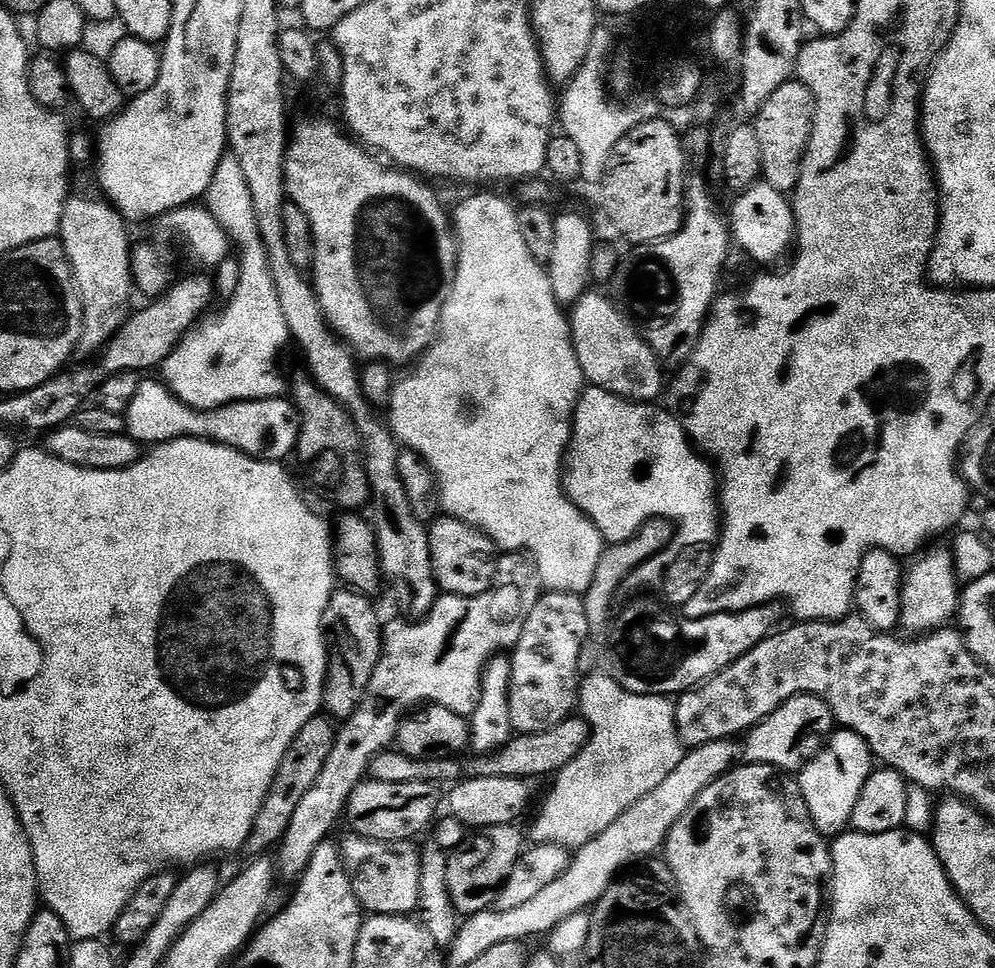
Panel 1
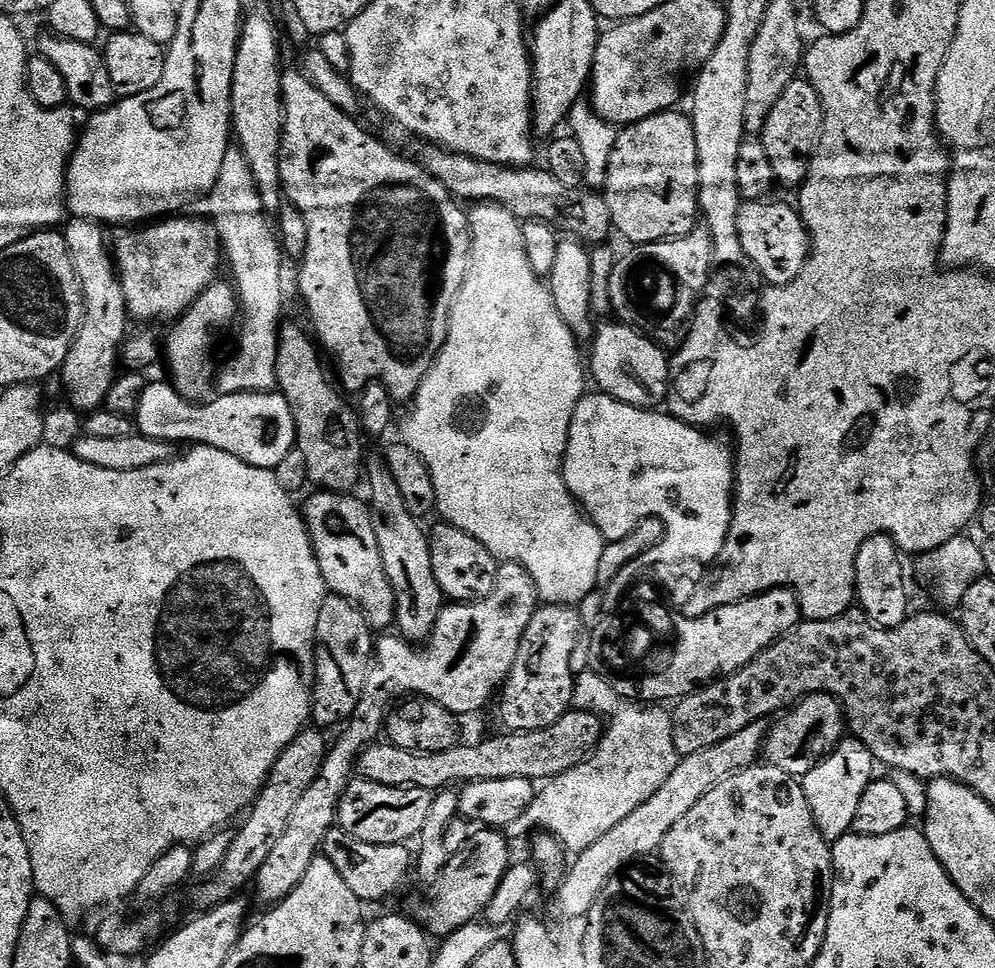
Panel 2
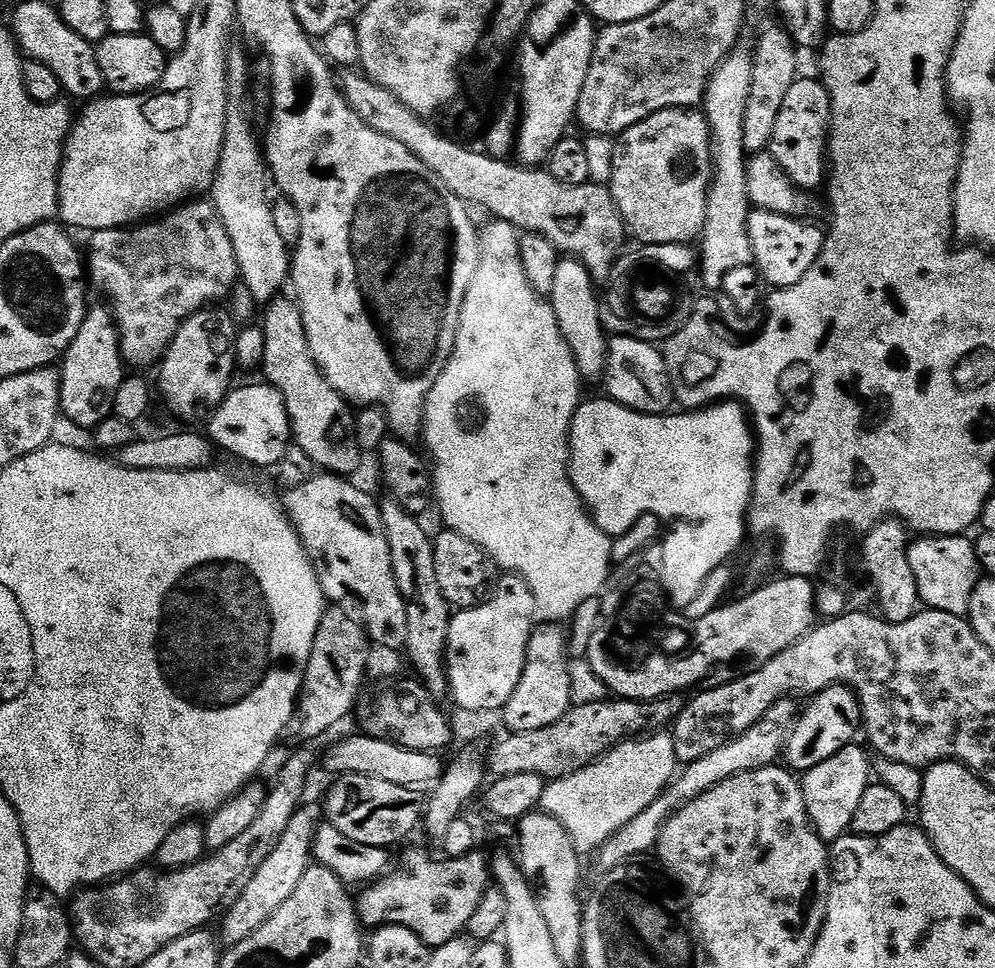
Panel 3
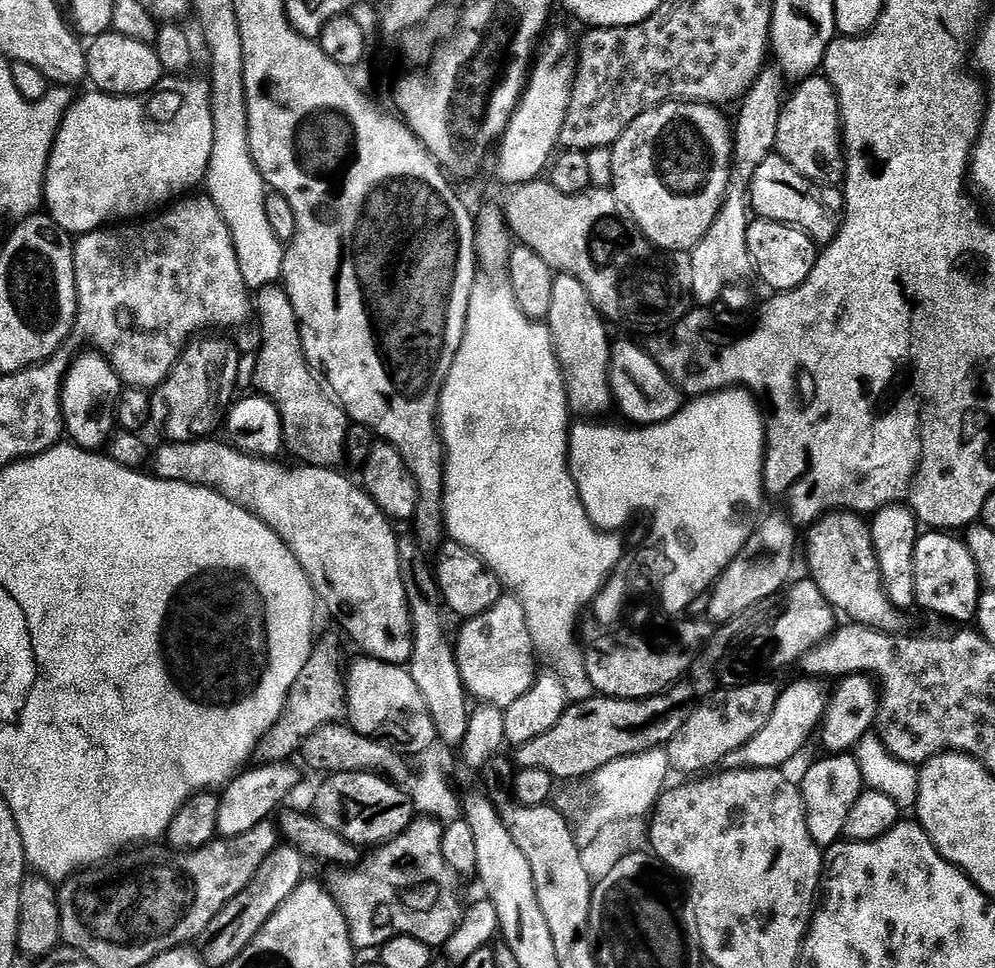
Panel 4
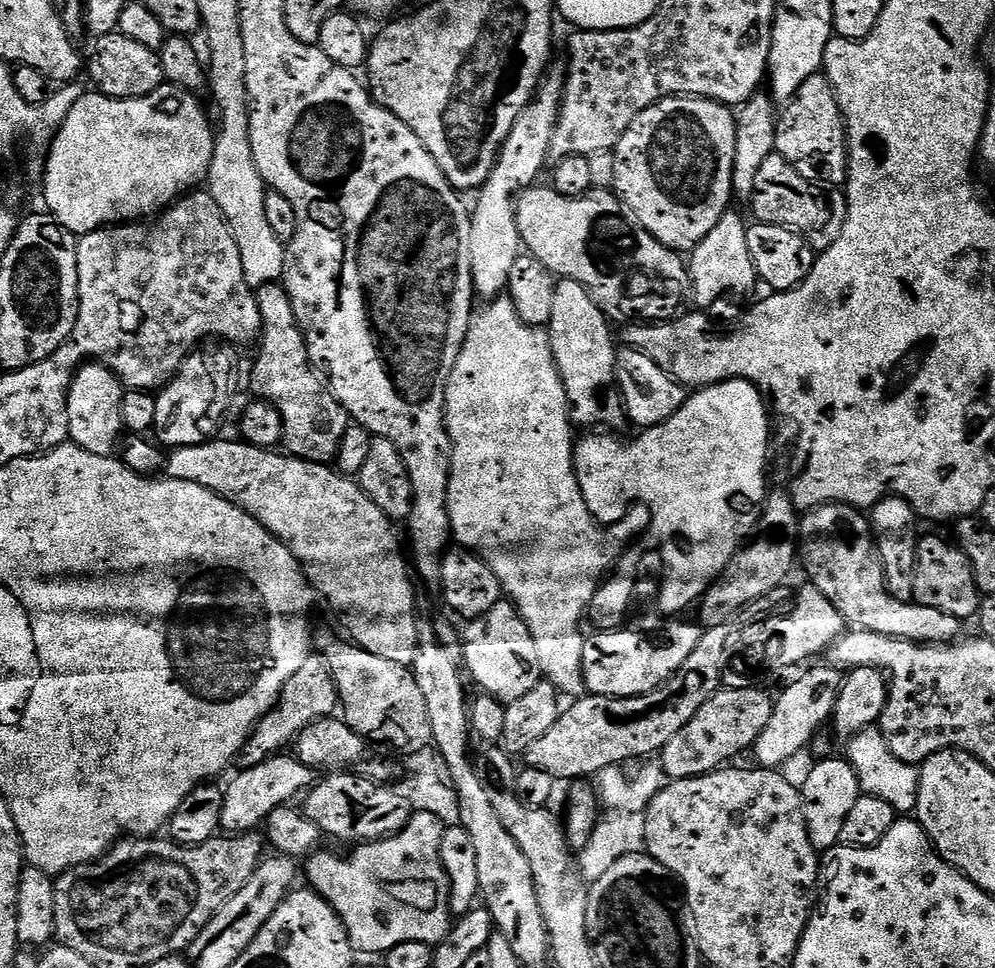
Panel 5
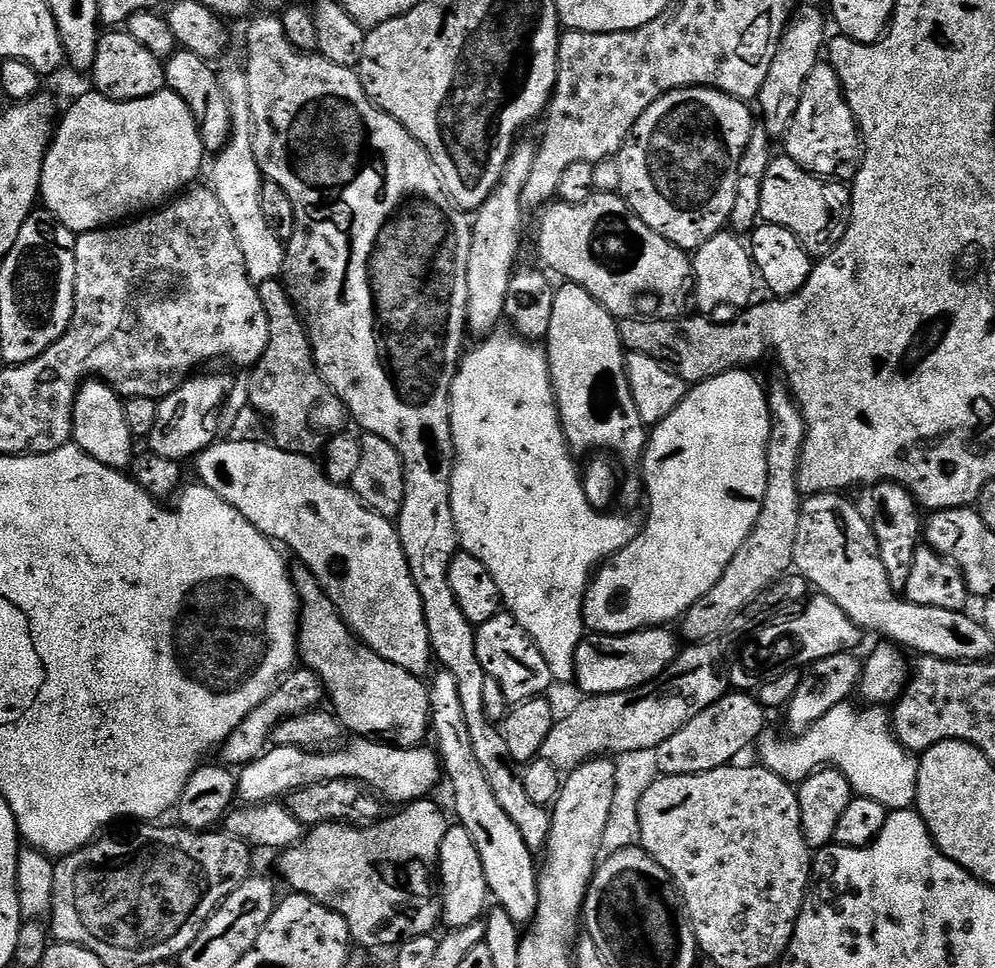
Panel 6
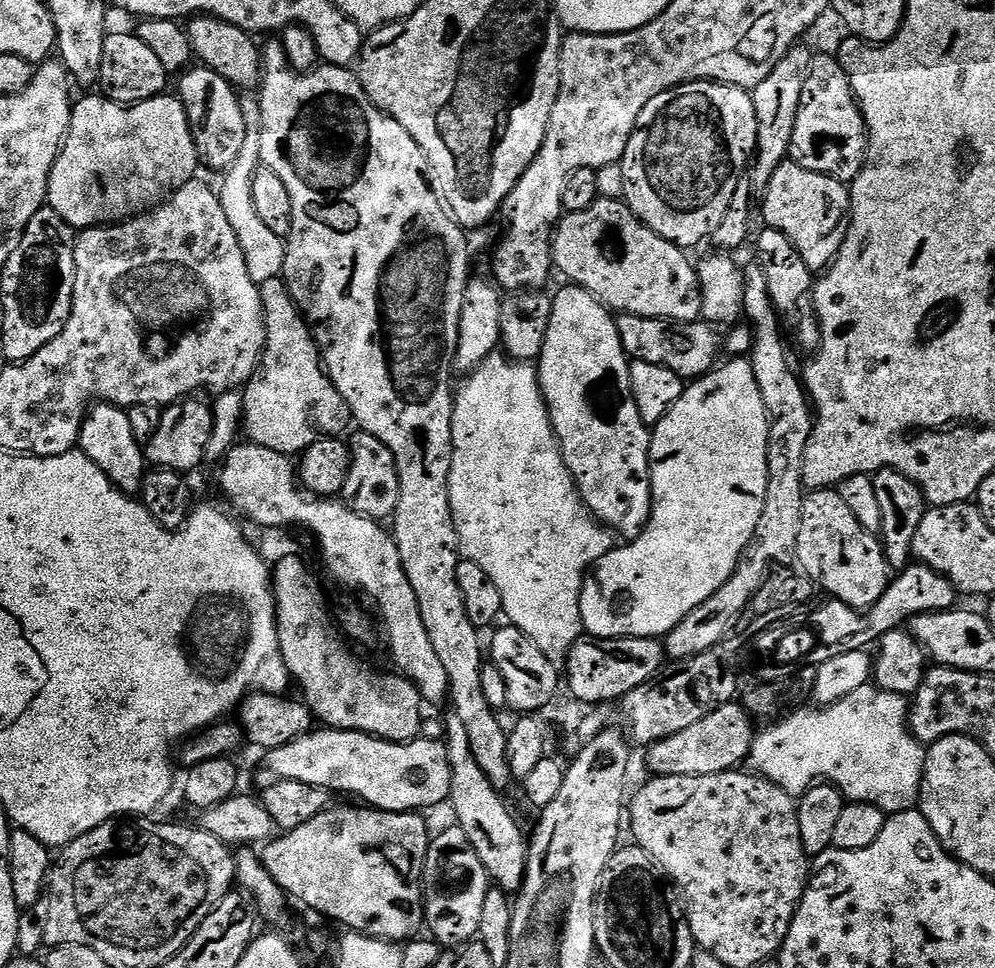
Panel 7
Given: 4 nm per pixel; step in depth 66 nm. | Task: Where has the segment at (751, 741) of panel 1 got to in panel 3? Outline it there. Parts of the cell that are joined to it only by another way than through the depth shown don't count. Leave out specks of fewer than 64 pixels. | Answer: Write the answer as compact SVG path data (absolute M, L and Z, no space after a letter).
M832 684L826 690L816 693L807 701L808 709L797 715L784 742L782 760L793 773L809 772L818 762L834 758L838 750L857 739L862 728L860 703L852 689L845 684Z

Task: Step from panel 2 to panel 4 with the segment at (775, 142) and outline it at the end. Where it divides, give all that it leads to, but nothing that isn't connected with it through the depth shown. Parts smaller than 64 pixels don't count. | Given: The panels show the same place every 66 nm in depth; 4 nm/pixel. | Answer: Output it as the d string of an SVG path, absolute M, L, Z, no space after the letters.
M813 74L801 79L796 89L784 101L784 109L778 118L778 138L776 139L775 155L788 162L798 174L811 180L813 184L836 186L841 183L844 175L842 159L842 129L840 126L840 103L832 83L823 75Z

